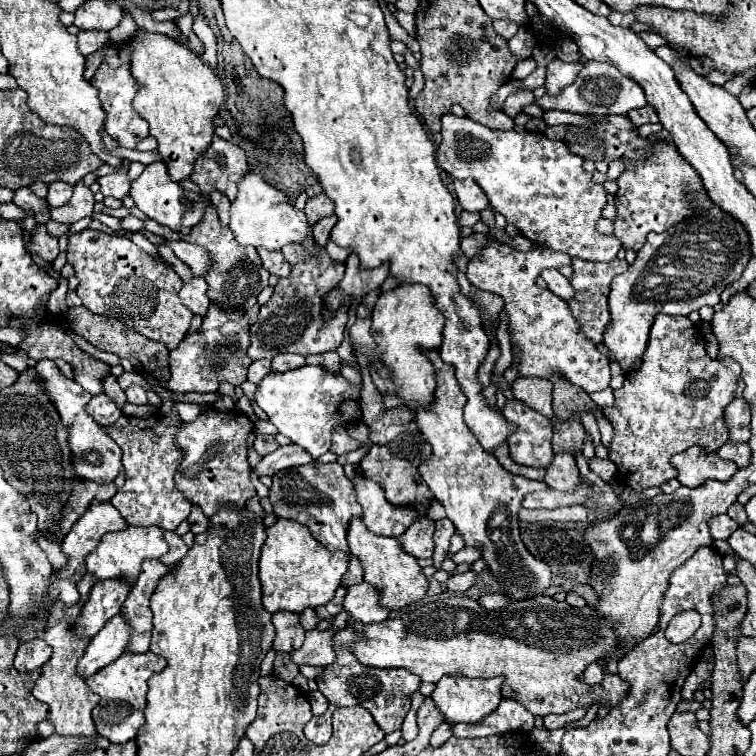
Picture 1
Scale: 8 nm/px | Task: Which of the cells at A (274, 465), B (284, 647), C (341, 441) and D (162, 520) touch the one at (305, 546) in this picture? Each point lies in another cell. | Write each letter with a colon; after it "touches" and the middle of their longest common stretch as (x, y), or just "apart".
A: apart
B: touches (287, 610)
C: apart
D: apart

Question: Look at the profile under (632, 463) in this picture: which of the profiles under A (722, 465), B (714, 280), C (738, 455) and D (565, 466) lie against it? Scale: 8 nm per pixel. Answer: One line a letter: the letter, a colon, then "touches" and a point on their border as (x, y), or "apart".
A: touches (683, 451)
B: touches (649, 334)
C: touches (721, 445)
D: apart

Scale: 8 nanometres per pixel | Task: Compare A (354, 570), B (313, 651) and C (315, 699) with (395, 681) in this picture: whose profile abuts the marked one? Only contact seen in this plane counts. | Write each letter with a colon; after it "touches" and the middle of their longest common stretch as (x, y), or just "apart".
A: apart
B: touches (335, 659)
C: touches (327, 701)

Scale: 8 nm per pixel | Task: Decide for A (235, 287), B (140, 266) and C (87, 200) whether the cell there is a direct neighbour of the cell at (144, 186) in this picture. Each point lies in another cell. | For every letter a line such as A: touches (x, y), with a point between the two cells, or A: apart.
A: touches (202, 217)
B: apart
C: apart

